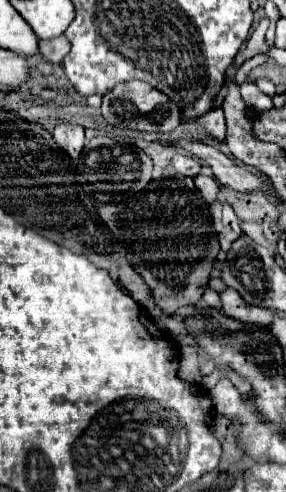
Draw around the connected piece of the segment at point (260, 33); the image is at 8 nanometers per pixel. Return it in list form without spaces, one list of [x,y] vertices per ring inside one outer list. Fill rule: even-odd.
[[[264,18],[264,20],[260,20],[260,24],[258,24],[258,28],[254,30],[254,34],[252,34],[252,38],[248,40],[248,48],[242,52],[242,54],[238,54],[238,58],[234,60],[234,64],[236,66],[240,66],[244,60],[248,60],[250,56],[248,54],[258,54],[260,50],[266,50],[266,42],[264,42],[264,34],[266,34],[266,28],[268,28],[268,18]]]

